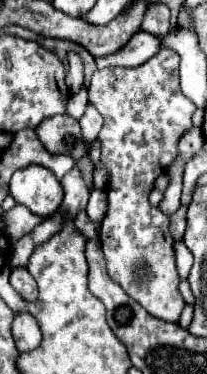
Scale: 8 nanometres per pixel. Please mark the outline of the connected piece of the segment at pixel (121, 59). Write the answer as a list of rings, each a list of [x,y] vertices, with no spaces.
[[[139,30],[139,34],[135,34],[131,42],[127,42],[127,46],[123,46],[123,50],[103,58],[95,58],[95,64],[97,68],[109,68],[109,66],[133,68],[147,62],[159,50],[161,50],[161,36],[153,36],[145,30]]]

